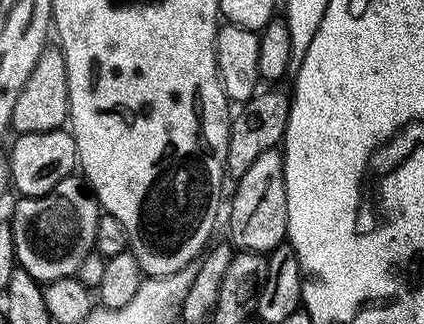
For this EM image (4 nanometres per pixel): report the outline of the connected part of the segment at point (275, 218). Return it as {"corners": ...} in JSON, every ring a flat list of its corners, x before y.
{"corners":[[277,148,268,149,255,158,241,178,236,179,236,188,229,206,230,243,248,253,270,253,282,245,288,237,287,192,283,176,284,155]]}

